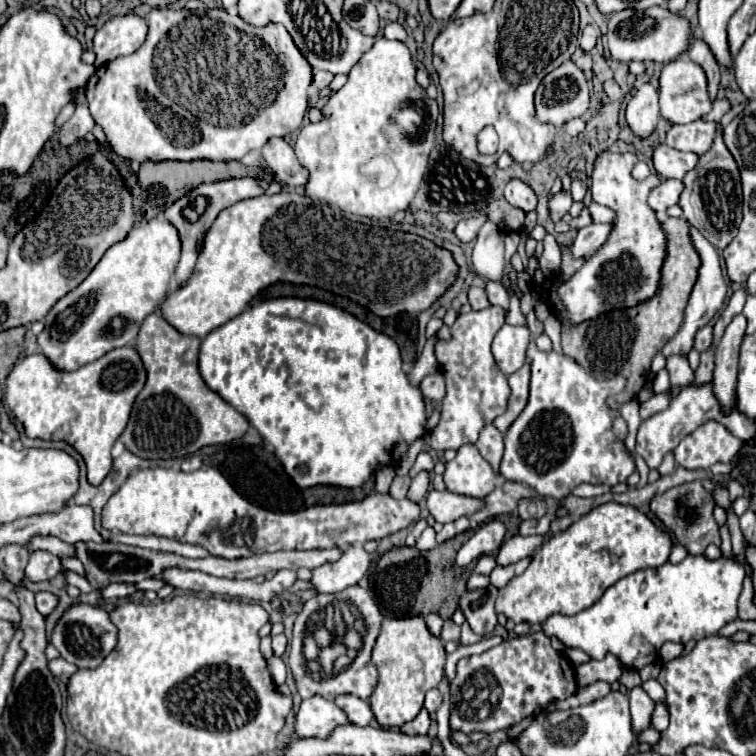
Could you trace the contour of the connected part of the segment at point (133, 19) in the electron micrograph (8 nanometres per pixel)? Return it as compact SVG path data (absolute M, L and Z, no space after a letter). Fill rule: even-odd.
M138 14L110 18L94 36L96 66L136 52L148 36L148 24Z

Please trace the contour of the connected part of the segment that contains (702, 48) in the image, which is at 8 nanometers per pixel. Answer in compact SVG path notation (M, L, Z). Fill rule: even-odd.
M694 40L690 50L688 50L688 58L704 70L704 74L708 78L708 94L710 94L710 100L714 102L716 92L718 92L718 84L720 84L720 66L714 60L714 56L712 56L710 48L706 46L706 42L704 40Z

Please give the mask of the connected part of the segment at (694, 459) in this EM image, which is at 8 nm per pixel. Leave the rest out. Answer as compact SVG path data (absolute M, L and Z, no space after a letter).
M708 420L674 448L674 458L688 470L708 470L716 462L732 462L742 444L718 420Z

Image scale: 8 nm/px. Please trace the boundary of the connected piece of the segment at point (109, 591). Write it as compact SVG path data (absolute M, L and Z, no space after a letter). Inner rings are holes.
M122 582L122 584L110 584L110 586L106 586L106 588L102 590L102 594L104 594L107 599L126 598L126 596L130 596L130 594L134 594L134 592L138 592L138 588L136 588L134 584L126 584L126 582Z

